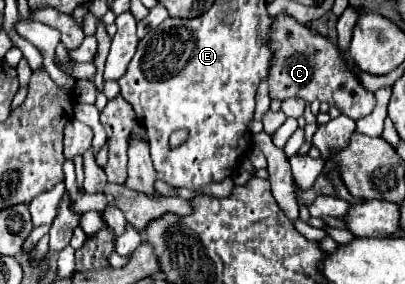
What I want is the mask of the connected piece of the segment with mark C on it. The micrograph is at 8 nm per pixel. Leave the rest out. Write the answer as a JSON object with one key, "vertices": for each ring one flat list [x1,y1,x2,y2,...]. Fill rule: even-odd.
{"vertices":[[278,16,276,22,272,24,270,48,274,48,274,64,268,76,272,98,286,100,298,96,306,102,312,100,328,102,330,106,336,106,342,114,350,116,352,120,364,118,374,110,376,106,374,94,360,86,354,72,348,68,348,62,344,60,342,52,328,38,314,34,310,28,302,26,300,22,288,16]]}

